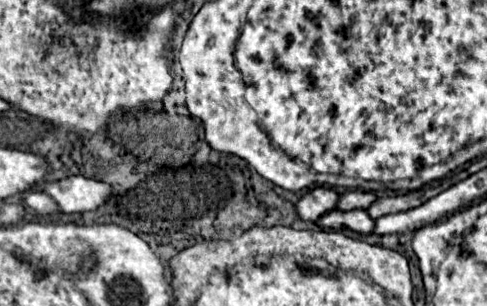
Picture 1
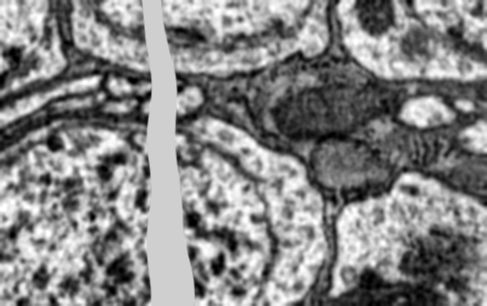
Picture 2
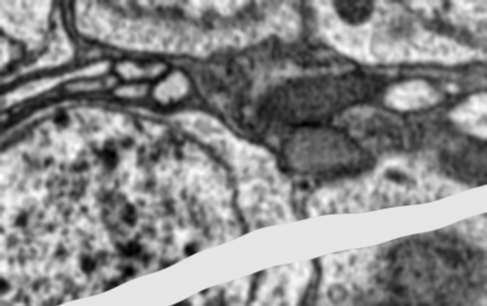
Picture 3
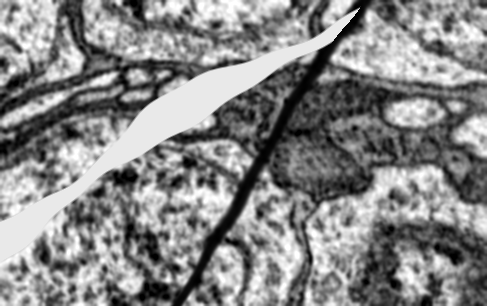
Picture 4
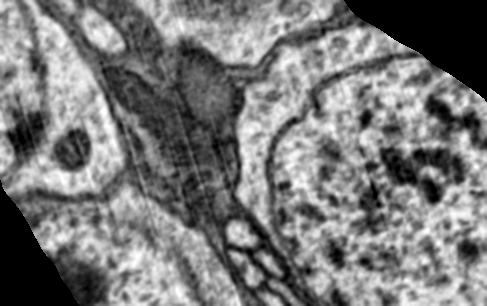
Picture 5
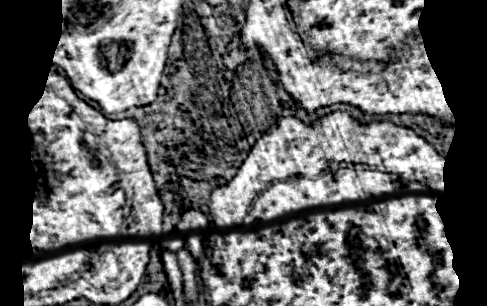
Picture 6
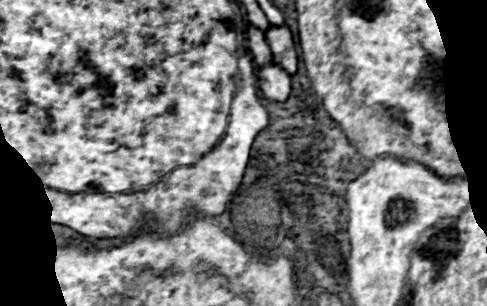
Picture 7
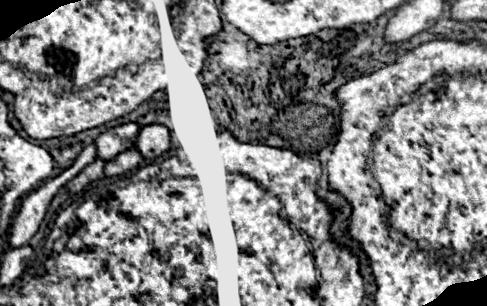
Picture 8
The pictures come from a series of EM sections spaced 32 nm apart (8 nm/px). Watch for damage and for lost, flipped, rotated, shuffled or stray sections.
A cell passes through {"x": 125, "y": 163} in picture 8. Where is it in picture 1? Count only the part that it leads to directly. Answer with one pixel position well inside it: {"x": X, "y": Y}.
{"x": 362, "y": 199}

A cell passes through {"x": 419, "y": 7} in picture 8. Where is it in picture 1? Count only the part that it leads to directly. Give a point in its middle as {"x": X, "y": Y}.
{"x": 77, "y": 195}

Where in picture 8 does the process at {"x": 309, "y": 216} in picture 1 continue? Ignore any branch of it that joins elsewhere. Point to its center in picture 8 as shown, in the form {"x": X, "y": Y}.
{"x": 153, "y": 141}

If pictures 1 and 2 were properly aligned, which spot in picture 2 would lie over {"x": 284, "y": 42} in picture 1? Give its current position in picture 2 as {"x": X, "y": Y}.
{"x": 223, "y": 262}

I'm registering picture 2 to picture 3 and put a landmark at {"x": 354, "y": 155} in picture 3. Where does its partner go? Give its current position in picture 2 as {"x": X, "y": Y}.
{"x": 375, "y": 169}

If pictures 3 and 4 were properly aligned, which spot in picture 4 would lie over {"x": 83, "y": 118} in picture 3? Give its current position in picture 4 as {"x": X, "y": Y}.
{"x": 91, "y": 131}

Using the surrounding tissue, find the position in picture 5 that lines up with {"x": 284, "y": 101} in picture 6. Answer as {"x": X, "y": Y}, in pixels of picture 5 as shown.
{"x": 233, "y": 77}

